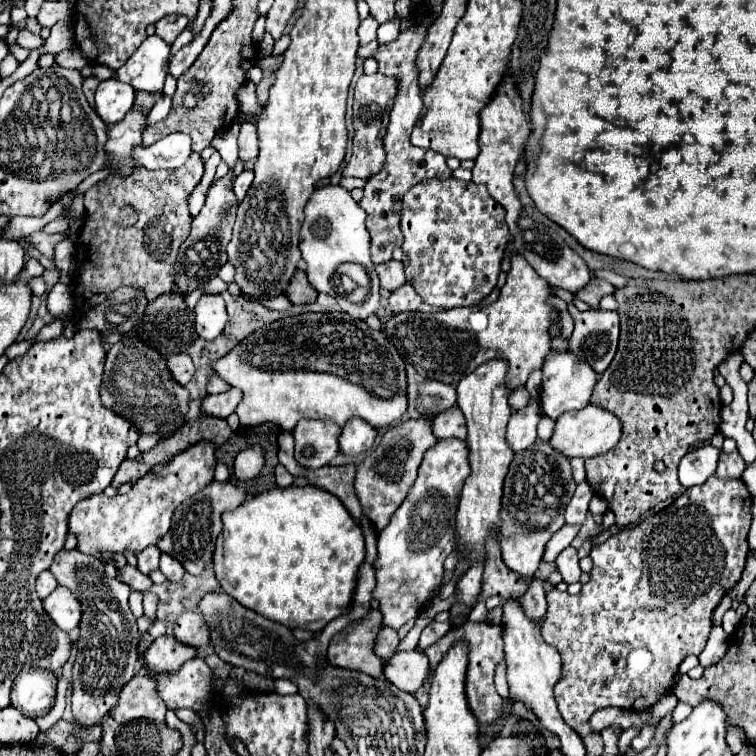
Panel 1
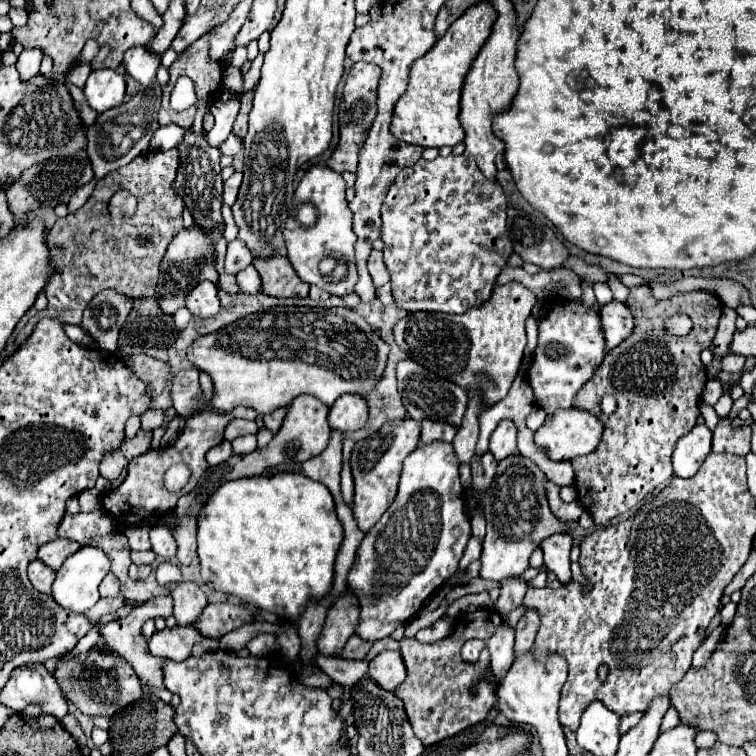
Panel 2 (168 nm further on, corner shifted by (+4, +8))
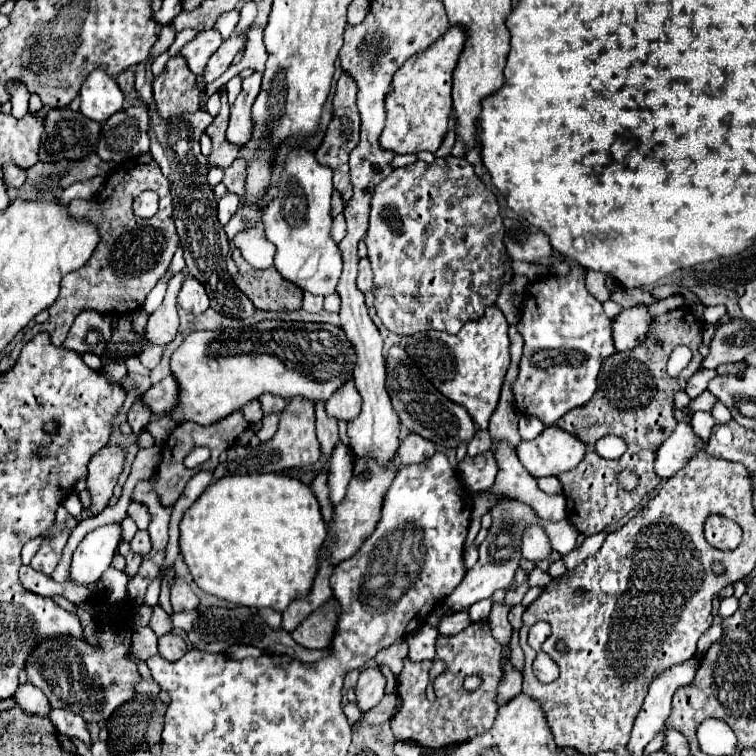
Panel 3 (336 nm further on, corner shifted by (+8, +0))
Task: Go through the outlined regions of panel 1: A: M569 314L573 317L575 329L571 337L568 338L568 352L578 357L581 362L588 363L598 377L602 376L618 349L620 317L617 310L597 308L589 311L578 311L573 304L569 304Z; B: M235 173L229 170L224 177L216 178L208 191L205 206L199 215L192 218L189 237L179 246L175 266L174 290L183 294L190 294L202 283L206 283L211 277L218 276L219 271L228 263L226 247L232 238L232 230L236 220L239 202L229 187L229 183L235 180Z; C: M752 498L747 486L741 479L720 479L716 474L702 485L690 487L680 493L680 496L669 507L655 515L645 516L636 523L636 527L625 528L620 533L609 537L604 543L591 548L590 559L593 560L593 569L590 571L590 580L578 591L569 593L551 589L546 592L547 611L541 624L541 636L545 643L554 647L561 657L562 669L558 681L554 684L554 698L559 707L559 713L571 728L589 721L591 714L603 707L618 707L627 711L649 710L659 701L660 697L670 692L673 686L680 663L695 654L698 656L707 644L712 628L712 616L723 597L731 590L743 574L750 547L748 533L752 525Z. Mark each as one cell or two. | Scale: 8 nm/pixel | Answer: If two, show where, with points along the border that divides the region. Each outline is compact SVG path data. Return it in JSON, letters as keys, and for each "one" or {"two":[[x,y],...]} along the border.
{"A":"one","B":"one","C":"one"}

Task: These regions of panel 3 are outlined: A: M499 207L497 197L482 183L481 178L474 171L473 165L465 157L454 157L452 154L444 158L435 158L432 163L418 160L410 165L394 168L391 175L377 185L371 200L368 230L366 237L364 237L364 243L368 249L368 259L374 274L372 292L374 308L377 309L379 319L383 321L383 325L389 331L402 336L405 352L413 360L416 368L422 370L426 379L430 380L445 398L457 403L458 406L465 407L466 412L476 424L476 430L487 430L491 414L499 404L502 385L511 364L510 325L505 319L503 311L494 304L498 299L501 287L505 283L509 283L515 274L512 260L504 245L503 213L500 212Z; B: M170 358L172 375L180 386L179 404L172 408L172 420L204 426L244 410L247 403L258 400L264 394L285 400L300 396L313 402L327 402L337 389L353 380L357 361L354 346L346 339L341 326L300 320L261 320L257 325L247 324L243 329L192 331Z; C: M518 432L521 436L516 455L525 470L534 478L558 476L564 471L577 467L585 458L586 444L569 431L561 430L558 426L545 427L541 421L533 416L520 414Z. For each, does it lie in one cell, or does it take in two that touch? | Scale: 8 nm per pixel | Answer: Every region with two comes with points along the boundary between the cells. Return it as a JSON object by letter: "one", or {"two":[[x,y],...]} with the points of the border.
{"A":{"two":[[493,304],[479,318],[467,321],[455,333],[430,329],[415,332],[403,339]]},"B":"one","C":{"two":[[545,428],[533,438],[521,440]]}}

